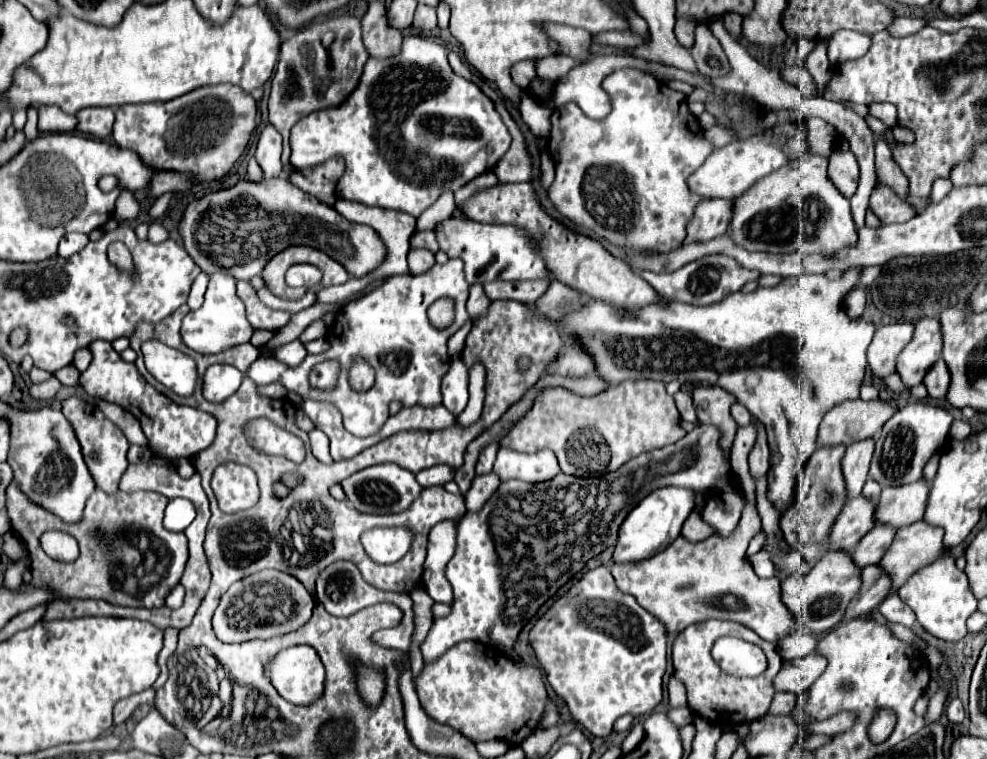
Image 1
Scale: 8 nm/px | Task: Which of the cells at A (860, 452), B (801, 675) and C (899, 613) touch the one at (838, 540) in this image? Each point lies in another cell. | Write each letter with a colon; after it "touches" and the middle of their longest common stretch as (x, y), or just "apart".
A: touches (853, 497)
B: apart
C: apart

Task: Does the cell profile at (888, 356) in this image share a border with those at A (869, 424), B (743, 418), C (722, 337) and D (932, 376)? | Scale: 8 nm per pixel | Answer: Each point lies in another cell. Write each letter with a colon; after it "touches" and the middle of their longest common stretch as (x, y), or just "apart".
A: apart
B: apart
C: touches (867, 350)
D: apart

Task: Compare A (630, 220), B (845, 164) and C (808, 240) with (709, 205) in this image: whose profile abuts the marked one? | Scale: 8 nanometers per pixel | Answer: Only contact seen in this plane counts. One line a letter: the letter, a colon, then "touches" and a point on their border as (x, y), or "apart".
A: touches (691, 220)
B: apart
C: touches (731, 216)

